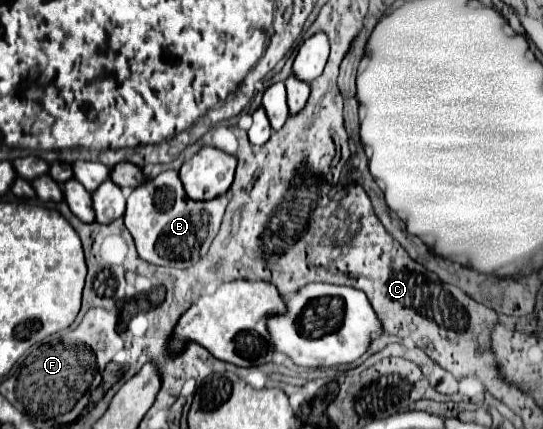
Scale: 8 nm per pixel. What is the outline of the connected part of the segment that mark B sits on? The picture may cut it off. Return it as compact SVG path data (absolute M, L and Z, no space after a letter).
M165 171L131 191L127 197L125 227L135 239L139 257L147 263L191 267L209 251L209 245L219 231L225 207L227 195L211 201L191 201L183 191L177 171Z

